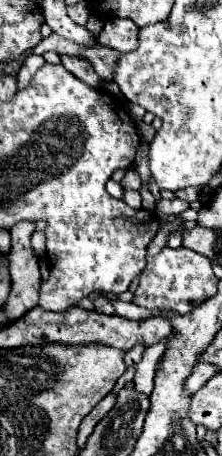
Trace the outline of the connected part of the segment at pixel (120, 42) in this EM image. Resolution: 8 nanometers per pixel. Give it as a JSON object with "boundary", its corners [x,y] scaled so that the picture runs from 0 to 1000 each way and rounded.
{"boundary":[[[500,39],[473,48],[473,61],[446,75],[446,96],[518,105],[536,114],[590,114],[617,105],[626,57],[572,39]]]}

